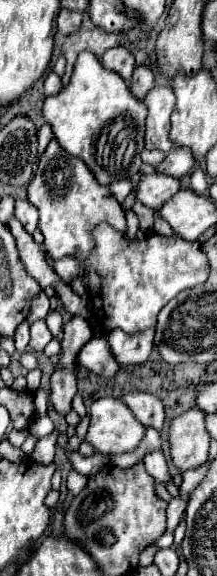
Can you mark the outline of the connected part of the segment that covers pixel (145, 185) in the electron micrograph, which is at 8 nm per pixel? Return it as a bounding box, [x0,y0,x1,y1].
[136,174,180,210]

